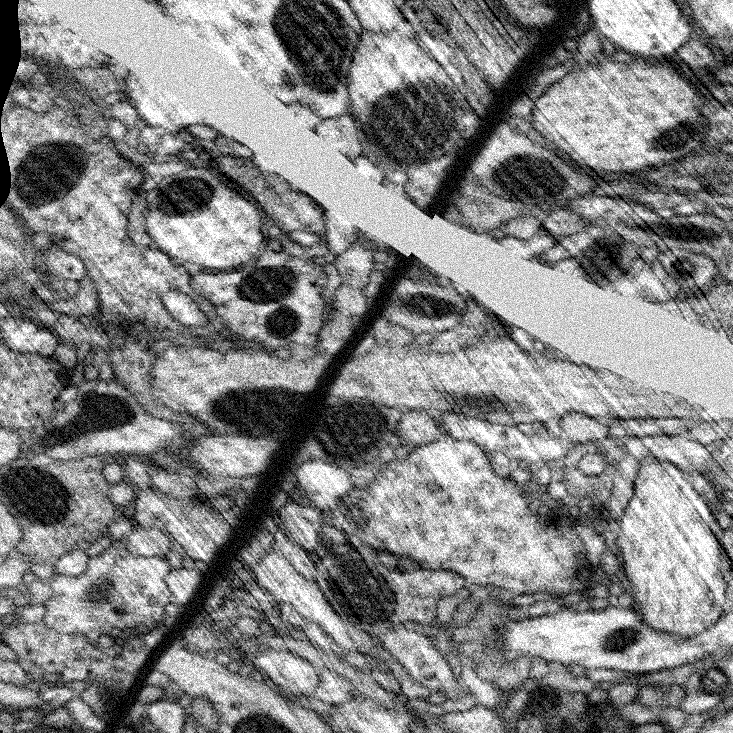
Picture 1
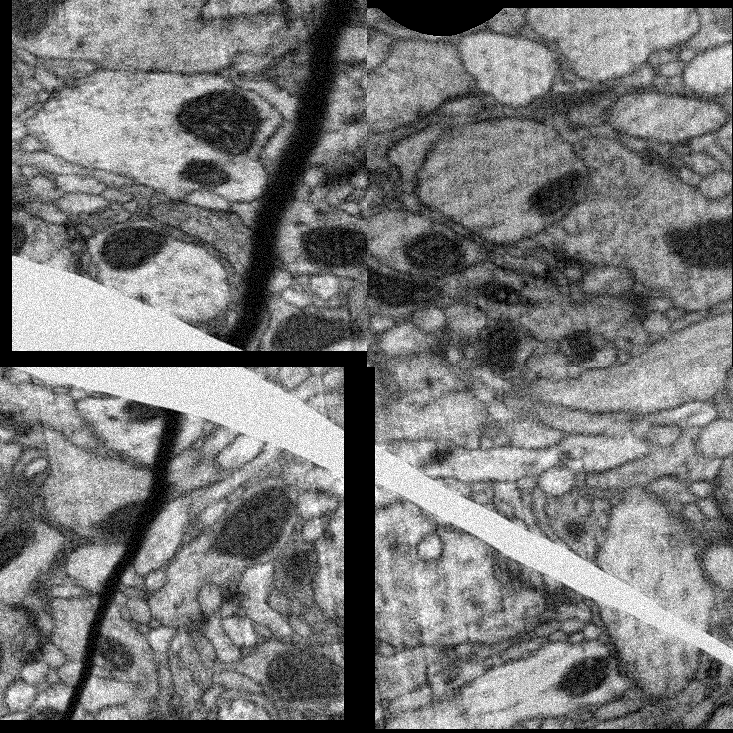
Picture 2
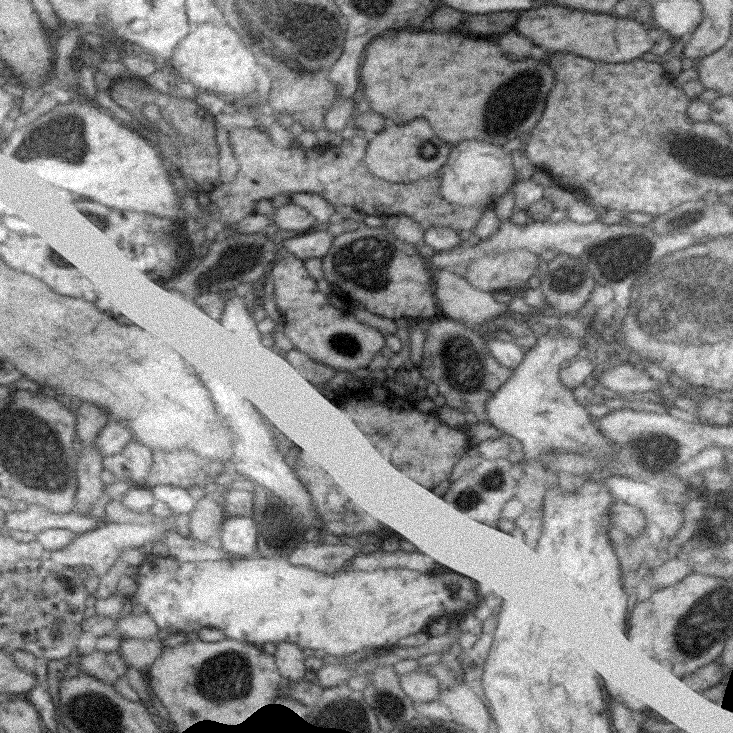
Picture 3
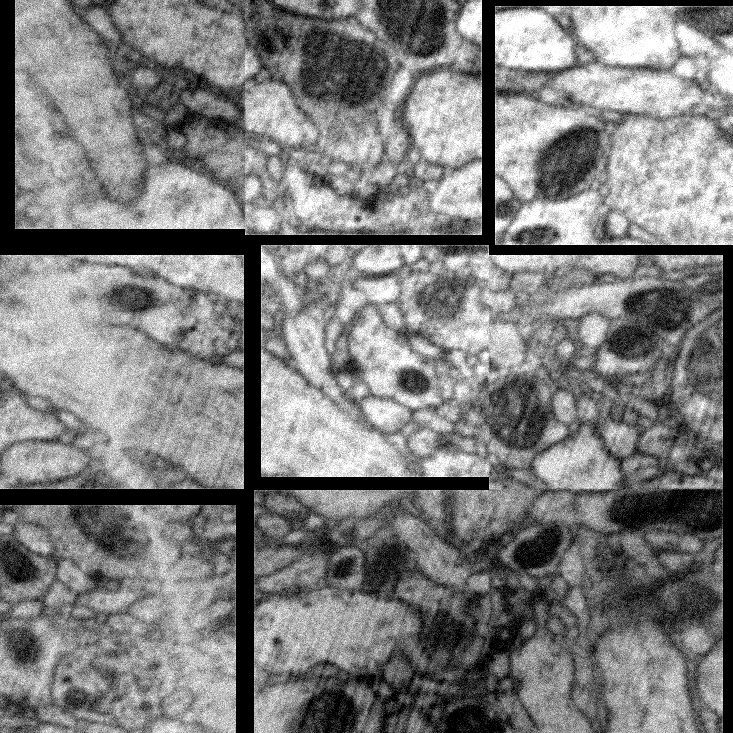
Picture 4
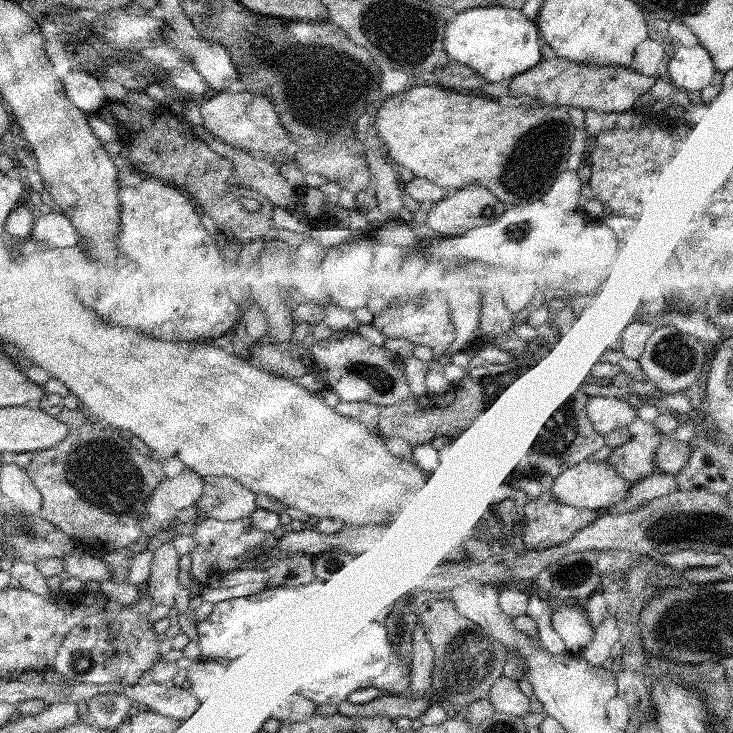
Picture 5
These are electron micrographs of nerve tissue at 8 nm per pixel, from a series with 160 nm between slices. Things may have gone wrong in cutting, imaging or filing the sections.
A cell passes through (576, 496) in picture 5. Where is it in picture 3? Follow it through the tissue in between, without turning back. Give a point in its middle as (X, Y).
(533, 407)

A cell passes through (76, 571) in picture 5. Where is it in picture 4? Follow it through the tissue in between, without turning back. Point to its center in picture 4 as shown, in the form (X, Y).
(109, 602)

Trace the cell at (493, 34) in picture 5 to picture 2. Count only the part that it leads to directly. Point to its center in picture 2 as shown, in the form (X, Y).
(515, 71)

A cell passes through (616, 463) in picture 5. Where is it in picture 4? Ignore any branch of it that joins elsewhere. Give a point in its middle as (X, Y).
(620, 440)

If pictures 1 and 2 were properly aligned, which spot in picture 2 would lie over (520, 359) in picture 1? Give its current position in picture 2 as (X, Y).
(464, 377)

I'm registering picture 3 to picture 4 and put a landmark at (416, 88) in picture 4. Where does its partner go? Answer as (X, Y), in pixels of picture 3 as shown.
(362, 49)

